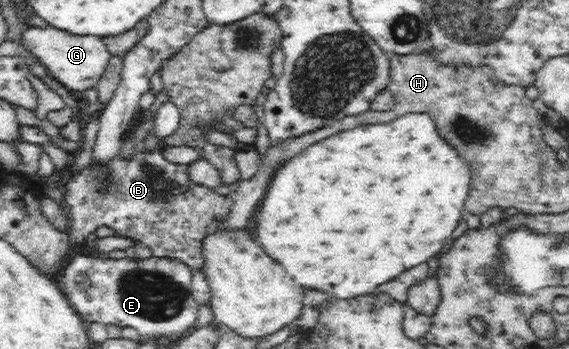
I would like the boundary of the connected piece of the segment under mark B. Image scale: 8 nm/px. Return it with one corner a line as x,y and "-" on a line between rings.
142,149
136,150
134,156
130,158
124,158
118,153
108,162
91,162
66,175
62,189
72,216
72,227
69,233
70,248
84,246
86,236
90,232
95,232
99,226
108,226
114,230
117,237
128,239
131,243
138,241
148,245
152,250
152,257
176,258
187,263
194,270
200,270
204,266
201,254
202,238
222,226
234,206
232,193
218,194
216,190
204,184
192,182
190,166
173,164
158,150
155,153

